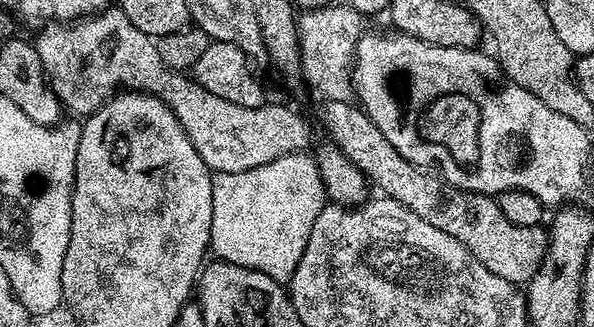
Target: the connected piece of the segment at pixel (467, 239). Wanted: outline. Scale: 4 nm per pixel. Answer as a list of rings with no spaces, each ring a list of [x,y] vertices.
[[[324,100],[320,104],[321,123],[330,135],[334,146],[337,146],[352,163],[364,173],[374,188],[377,187],[382,196],[399,201],[411,213],[423,217],[435,225],[435,229],[443,229],[443,233],[451,233],[455,241],[463,241],[467,249],[495,277],[503,277],[503,281],[511,281],[518,285],[528,284],[541,267],[545,259],[545,250],[549,247],[549,237],[544,226],[524,227],[511,225],[507,217],[503,217],[503,209],[499,209],[496,198],[492,195],[480,195],[470,191],[461,191],[452,187],[440,174],[429,169],[416,167],[411,161],[399,157],[395,153],[395,145],[375,129],[360,106],[353,101]]]

